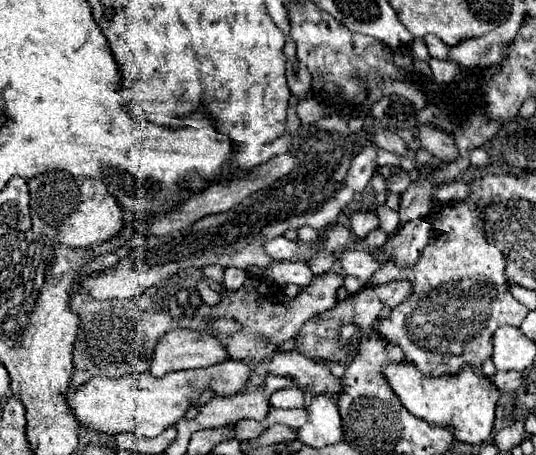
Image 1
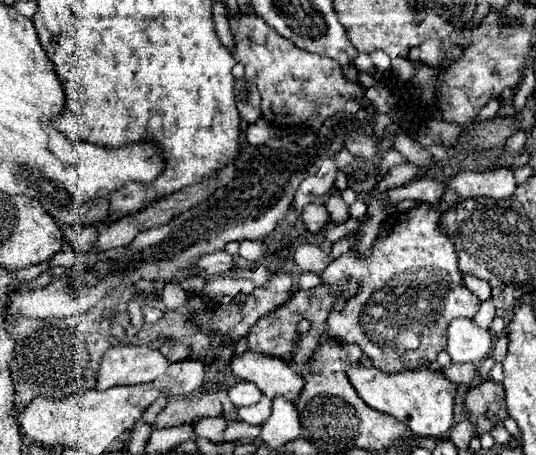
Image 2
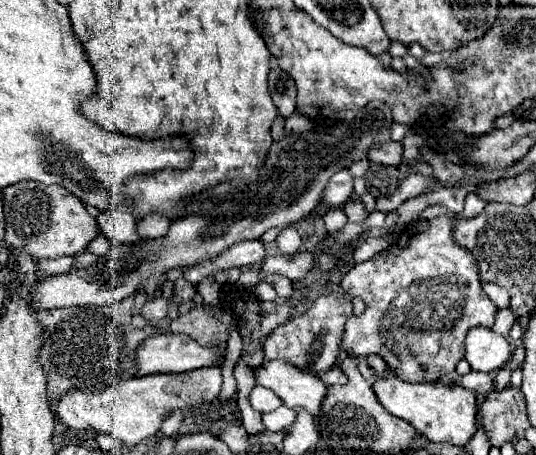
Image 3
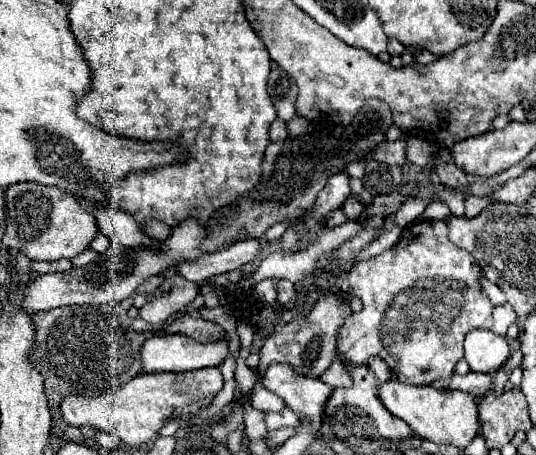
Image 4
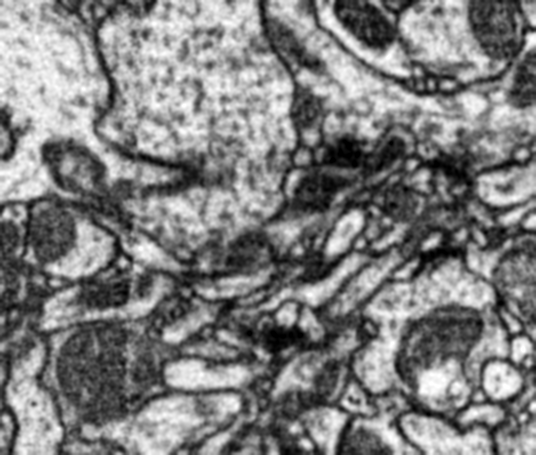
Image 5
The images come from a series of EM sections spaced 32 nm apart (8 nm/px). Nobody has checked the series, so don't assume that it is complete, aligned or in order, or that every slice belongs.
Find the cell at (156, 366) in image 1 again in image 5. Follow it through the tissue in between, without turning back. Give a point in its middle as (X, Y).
(194, 375)

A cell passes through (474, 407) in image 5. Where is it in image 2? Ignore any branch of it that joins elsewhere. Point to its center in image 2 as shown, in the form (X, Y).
(461, 374)

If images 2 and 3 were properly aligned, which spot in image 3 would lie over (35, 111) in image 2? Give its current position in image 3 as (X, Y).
(71, 100)

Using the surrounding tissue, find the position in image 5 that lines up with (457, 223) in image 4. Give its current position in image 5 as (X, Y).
(478, 252)

